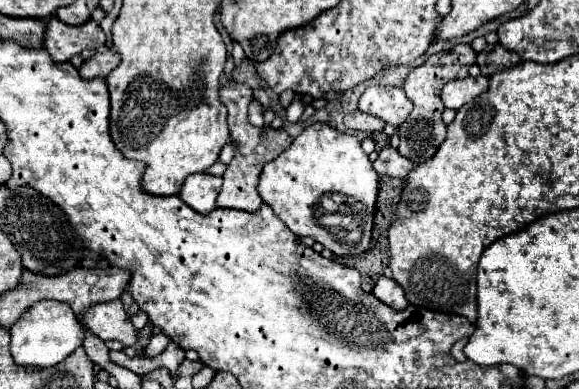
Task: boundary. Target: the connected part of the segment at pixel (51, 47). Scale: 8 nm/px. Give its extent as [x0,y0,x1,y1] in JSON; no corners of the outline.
[44,17,106,61]

